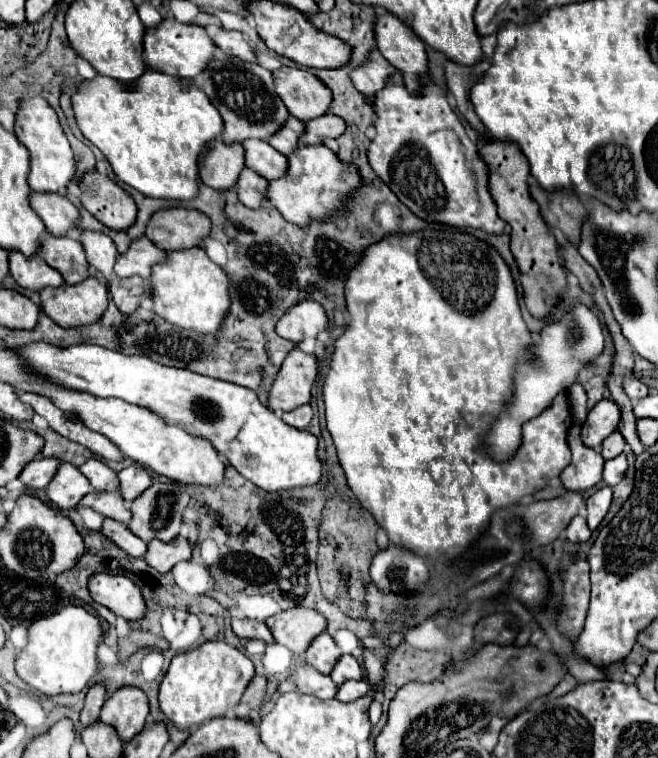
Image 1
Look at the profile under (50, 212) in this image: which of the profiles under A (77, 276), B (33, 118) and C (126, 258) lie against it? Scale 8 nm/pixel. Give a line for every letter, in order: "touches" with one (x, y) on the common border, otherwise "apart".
A: touches (56, 235)
B: touches (49, 192)
C: apart

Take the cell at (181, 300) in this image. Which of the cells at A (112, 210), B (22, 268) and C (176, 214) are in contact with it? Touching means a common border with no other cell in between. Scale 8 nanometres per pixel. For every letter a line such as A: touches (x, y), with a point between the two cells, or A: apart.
A: apart
B: apart
C: touches (183, 248)

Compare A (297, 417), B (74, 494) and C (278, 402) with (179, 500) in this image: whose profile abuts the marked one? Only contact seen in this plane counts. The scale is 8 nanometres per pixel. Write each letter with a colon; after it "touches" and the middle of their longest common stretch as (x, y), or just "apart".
A: apart
B: apart
C: apart

